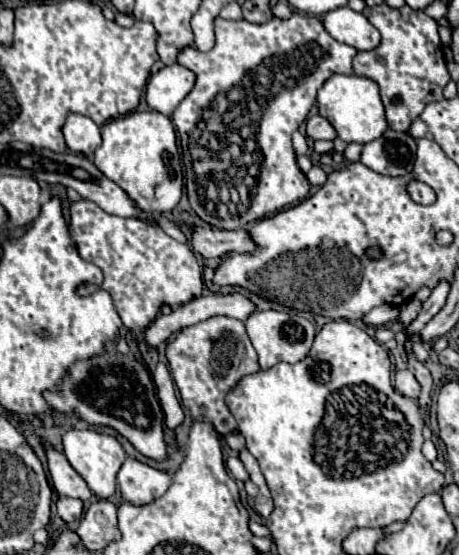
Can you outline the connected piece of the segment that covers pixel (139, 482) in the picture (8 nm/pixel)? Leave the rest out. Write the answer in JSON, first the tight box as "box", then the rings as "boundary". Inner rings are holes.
{"box":[118,457,170,505],"boundary":[[[128,457],[118,473],[118,489],[122,491],[122,497],[136,505],[146,505],[164,495],[170,483],[170,473],[154,469],[134,457]]]}

